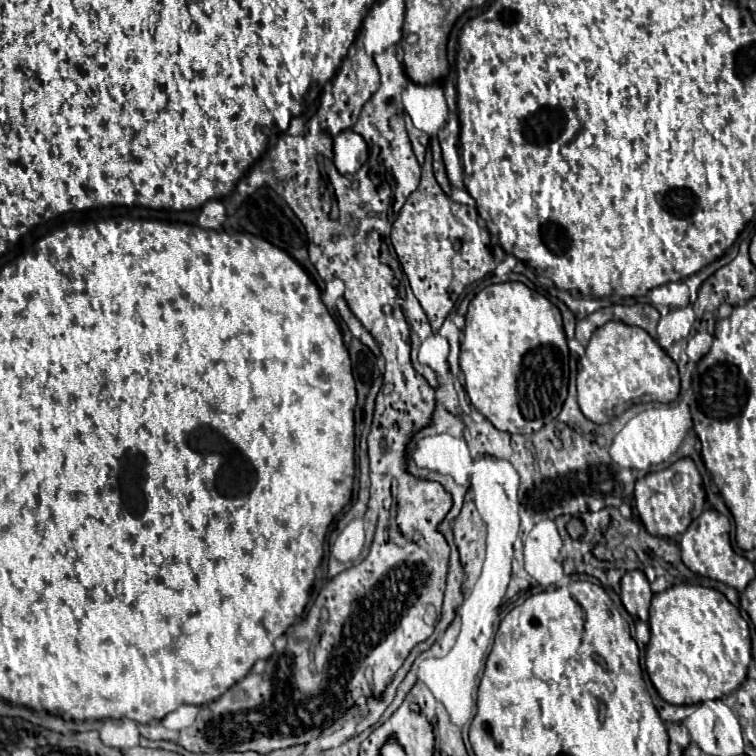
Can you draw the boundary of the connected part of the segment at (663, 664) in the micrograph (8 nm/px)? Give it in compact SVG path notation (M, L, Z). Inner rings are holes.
M672 585L652 597L650 643L646 647L646 671L668 703L696 705L728 697L746 681L752 659L750 627L740 611L716 589L702 585Z

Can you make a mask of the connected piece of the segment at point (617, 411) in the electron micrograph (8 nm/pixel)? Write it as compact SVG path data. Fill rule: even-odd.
M610 321L594 331L576 383L582 413L598 425L610 423L636 403L672 403L680 391L678 367L666 351L644 329L620 321Z

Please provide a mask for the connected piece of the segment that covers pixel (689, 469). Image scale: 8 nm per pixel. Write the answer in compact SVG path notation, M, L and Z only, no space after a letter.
M680 459L672 463L668 469L660 473L650 473L636 481L634 489L634 501L636 509L640 513L640 521L646 527L646 531L654 537L674 537L688 529L692 523L692 511L696 509L696 517L702 513L706 495L702 487L702 477L694 465L692 459Z

